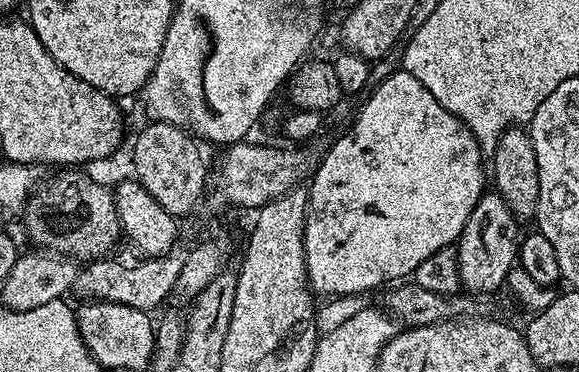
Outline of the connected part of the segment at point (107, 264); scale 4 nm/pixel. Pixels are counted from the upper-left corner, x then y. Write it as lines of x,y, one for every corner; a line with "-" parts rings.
170,251
162,258
148,258
135,267
119,267
115,259
94,259
78,272
72,292
78,293
81,299
123,303
127,307
154,311
165,300
170,300
175,279
179,279
179,271
183,271
186,254
177,252

